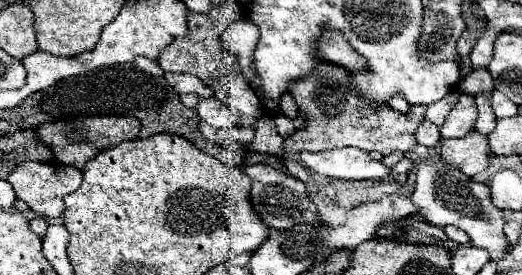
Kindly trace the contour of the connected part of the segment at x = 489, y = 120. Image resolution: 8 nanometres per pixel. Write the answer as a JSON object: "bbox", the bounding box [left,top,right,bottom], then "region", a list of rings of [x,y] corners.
{"bbox":[476,94,496,136],"region":[[[480,94],[476,96],[476,106],[478,106],[478,120],[476,120],[476,130],[484,136],[488,136],[494,126],[496,126],[496,116],[490,106],[490,94]]]}

